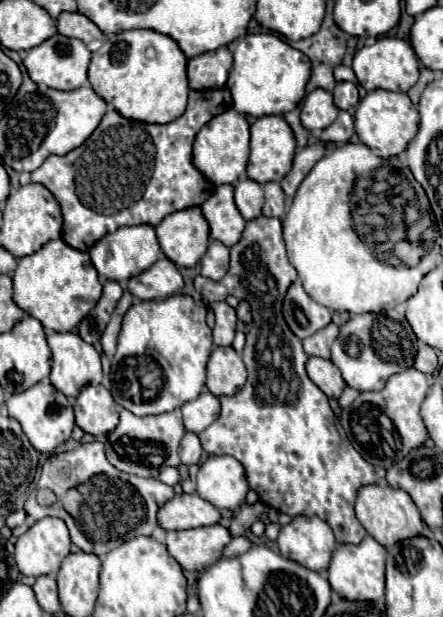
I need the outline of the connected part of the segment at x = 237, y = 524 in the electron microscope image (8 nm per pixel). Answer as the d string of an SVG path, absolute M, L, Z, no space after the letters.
M258 501L254 505L248 505L248 503L242 503L242 507L236 511L236 515L232 517L232 525L230 525L230 533L236 537L236 535L244 535L250 531L250 525L262 515L266 513L268 507Z

